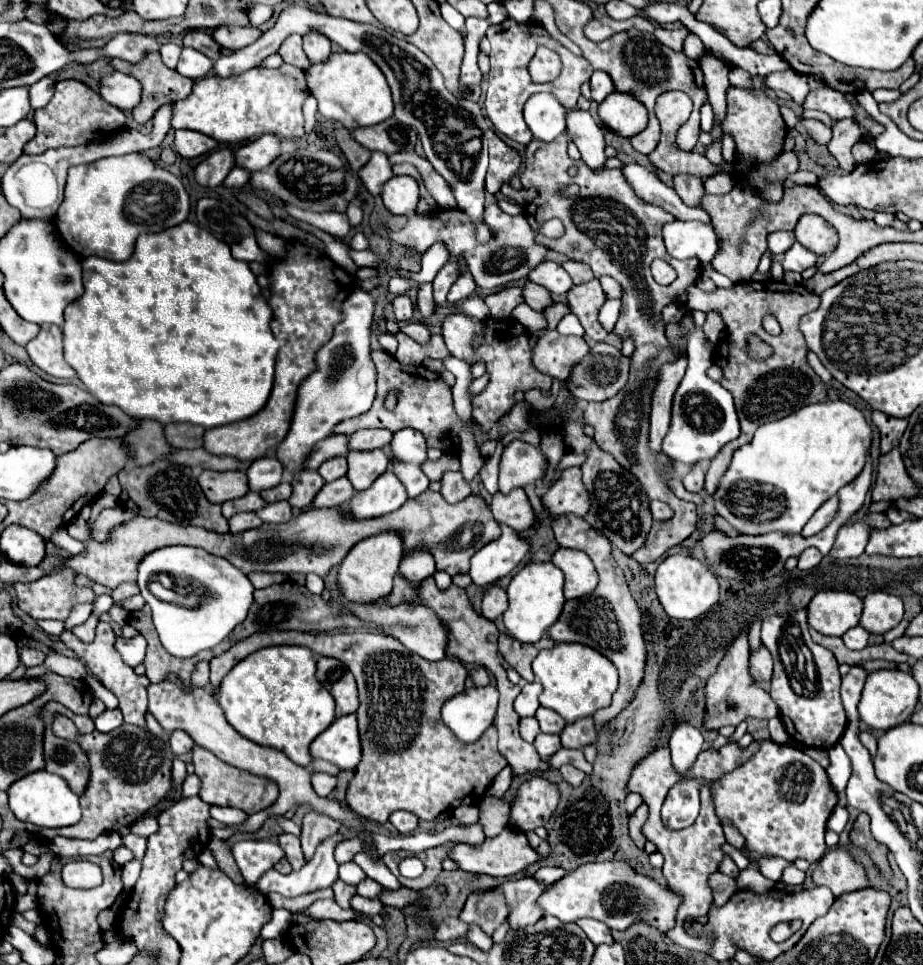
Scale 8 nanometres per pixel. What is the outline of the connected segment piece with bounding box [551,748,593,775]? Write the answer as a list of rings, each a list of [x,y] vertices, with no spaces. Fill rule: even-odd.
[[[561,748],[559,752],[555,752],[553,758],[551,758],[551,766],[553,768],[561,768],[563,764],[573,764],[575,768],[582,770],[587,775],[591,774],[593,770],[593,765],[585,760],[585,756],[583,756],[581,750]]]

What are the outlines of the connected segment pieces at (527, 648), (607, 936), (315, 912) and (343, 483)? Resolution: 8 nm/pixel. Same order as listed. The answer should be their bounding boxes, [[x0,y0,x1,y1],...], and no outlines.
[[499,634,553,682],[577,918,613,946],[305,900,355,922],[313,476,355,508]]

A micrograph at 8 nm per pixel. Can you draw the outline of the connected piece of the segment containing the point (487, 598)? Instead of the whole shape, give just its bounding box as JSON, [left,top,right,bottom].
[483,584,507,620]

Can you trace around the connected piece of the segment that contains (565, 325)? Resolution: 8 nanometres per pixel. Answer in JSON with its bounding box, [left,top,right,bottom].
[557,314,585,337]

